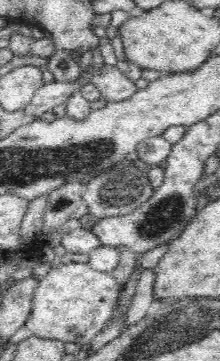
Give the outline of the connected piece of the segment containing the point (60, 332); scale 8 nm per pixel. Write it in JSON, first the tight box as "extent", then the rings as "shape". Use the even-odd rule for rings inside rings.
{"extent":[25,263,119,345],"shape":[[[88,263],[55,264],[46,276],[39,279],[39,284],[32,297],[32,312],[25,326],[33,336],[39,338],[88,345],[104,329],[119,300],[119,285],[111,274],[94,270]]]}

